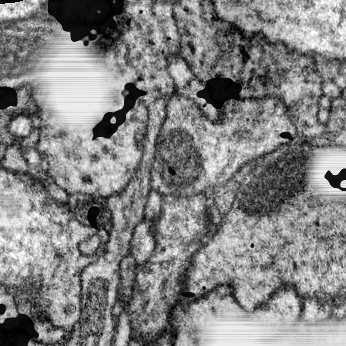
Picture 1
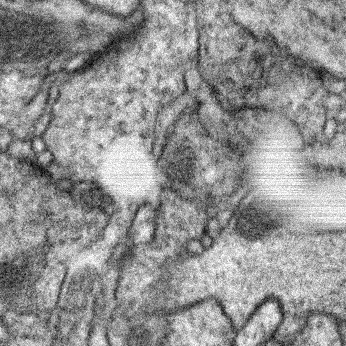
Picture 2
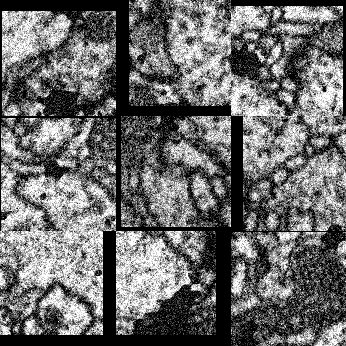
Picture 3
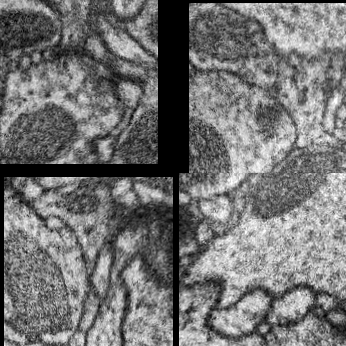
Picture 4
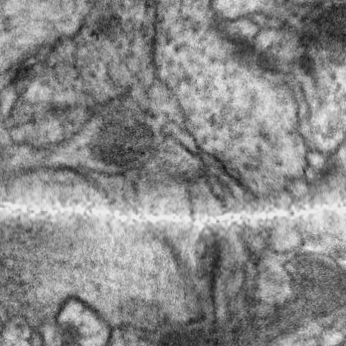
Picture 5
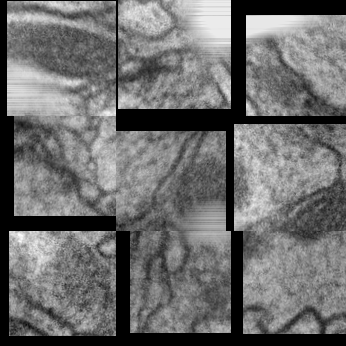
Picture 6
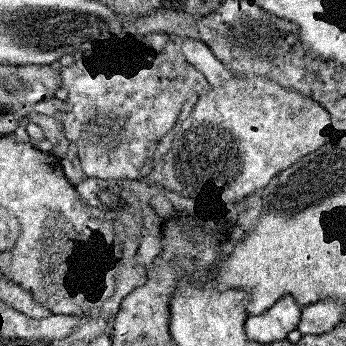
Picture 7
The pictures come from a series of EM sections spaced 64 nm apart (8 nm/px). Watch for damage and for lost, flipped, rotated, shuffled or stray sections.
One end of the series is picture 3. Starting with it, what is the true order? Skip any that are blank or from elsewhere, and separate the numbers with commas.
3, 5, 2, 1, 6, 7, 4

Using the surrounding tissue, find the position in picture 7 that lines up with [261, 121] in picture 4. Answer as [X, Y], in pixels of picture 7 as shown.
[291, 119]

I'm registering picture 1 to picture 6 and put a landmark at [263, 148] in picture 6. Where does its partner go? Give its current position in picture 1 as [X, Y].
[214, 113]

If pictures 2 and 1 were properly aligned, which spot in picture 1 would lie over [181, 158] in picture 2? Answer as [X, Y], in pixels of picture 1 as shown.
[179, 154]

